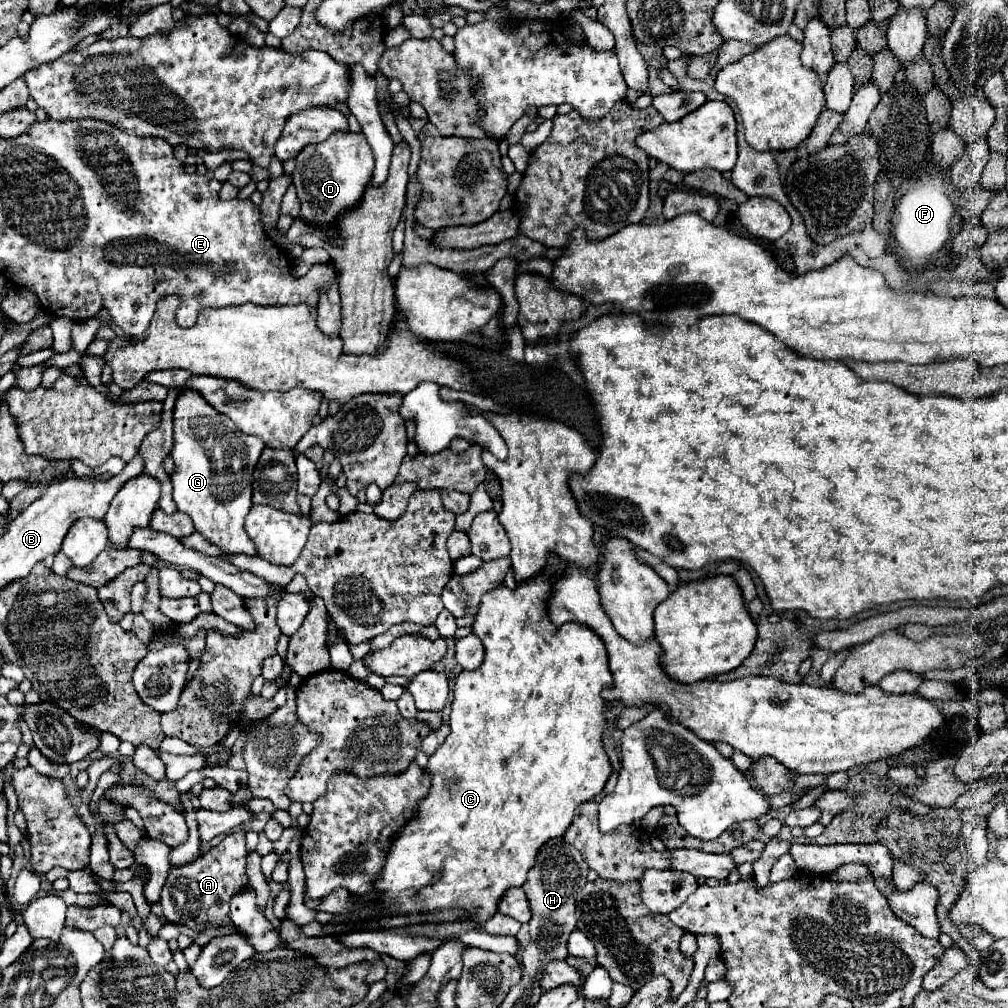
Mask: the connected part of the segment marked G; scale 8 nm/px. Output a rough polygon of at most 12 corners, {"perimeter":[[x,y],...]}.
{"perimeter":[[195,391],[175,403],[173,501],[205,539],[245,533],[263,439]]}

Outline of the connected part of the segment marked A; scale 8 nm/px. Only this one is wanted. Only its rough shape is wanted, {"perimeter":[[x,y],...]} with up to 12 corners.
{"perimeter":[[245,831],[171,869],[161,907],[201,933],[249,887]]}

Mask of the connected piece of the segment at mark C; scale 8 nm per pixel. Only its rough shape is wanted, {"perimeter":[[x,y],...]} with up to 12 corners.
{"perimeter":[[565,565],[483,597],[429,795],[349,931],[473,921],[611,775]]}

